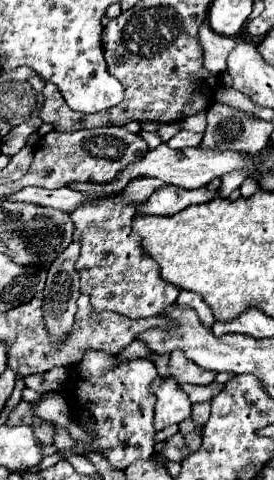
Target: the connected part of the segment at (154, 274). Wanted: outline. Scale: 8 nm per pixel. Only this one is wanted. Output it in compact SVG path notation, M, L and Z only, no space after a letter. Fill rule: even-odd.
M137 178L129 182L121 194L103 198L99 204L85 204L71 212L75 226L73 242L81 244L79 260L75 262L75 270L81 276L81 294L91 296L91 304L97 312L111 310L137 320L161 316L169 304L175 304L179 290L161 278L159 264L155 264L151 256L147 258L139 238L131 234L131 222L139 216L139 206L163 184L165 182L157 178Z

